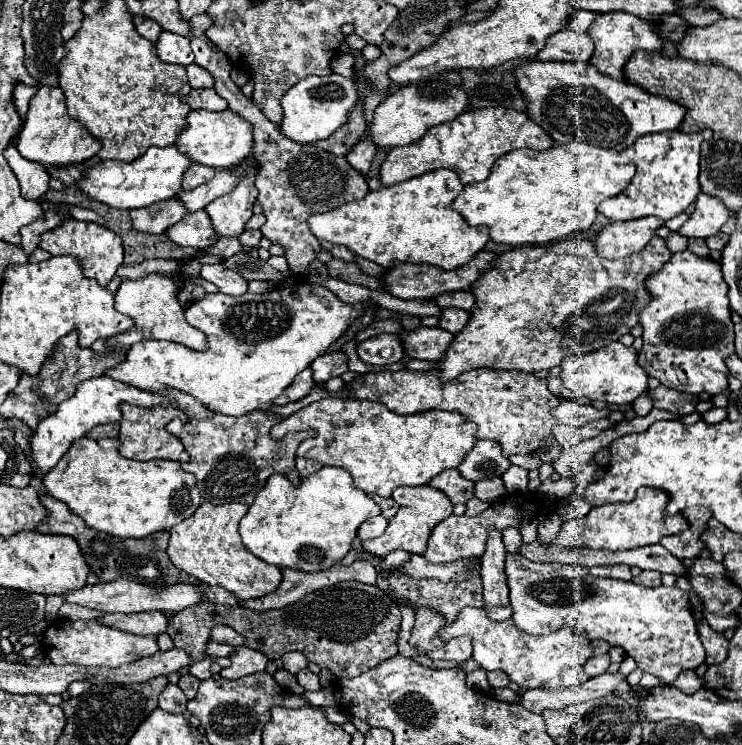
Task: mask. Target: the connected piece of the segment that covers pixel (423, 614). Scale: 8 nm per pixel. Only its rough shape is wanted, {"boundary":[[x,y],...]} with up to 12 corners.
{"boundary":[[417,611],[411,647],[421,655],[443,645],[443,619],[435,611]]}

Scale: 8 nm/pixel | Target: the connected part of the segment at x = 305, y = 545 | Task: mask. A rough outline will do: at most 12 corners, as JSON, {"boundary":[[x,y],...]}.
{"boundary":[[349,471],[273,475],[241,519],[265,563],[341,563],[379,505]]}

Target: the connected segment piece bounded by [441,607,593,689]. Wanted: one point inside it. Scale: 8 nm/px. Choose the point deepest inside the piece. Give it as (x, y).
(557, 661)

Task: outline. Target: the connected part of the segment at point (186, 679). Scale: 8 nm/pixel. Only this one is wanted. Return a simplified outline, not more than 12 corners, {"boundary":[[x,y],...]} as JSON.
{"boundary":[[187,673],[181,677],[179,687],[193,699],[199,681],[195,675]]}

